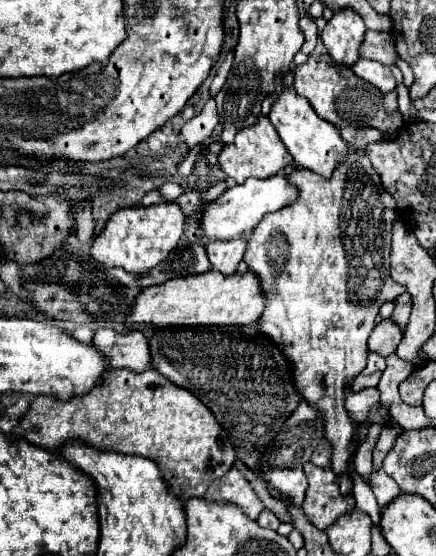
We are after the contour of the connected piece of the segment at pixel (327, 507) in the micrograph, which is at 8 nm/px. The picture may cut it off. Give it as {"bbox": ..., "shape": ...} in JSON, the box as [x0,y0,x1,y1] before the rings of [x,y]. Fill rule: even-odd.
{"bbox":[301,463,355,529],"shape":[[[305,463],[303,471],[309,479],[309,487],[305,491],[305,501],[301,507],[317,529],[329,529],[341,513],[355,509],[353,495],[341,495],[341,479],[337,473],[333,473],[331,467],[317,467],[313,463]]]}

